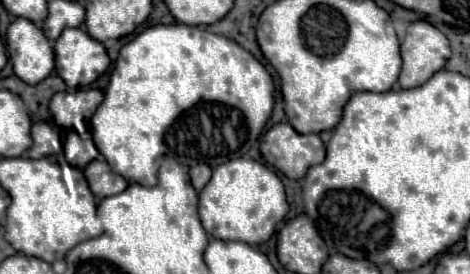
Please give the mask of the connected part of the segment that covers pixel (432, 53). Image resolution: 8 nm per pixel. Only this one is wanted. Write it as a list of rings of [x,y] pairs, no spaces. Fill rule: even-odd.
[[[425,20],[411,22],[407,26],[407,36],[401,42],[401,58],[401,88],[421,86],[451,58],[449,40]]]

